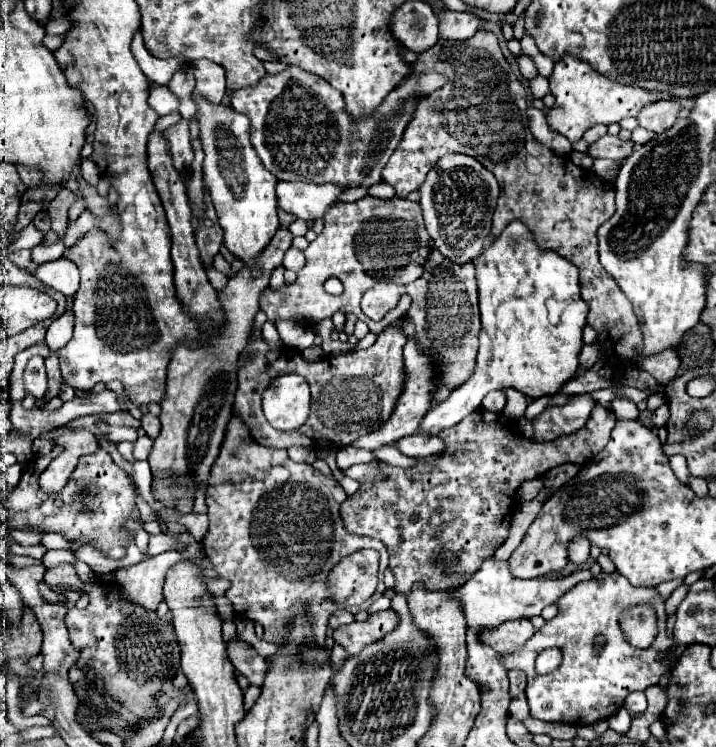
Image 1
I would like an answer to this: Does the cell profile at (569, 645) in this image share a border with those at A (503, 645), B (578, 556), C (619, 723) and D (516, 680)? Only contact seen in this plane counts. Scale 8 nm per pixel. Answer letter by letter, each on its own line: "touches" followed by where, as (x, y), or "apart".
A: touches (521, 646)
B: apart
C: touches (614, 713)
D: touches (521, 671)

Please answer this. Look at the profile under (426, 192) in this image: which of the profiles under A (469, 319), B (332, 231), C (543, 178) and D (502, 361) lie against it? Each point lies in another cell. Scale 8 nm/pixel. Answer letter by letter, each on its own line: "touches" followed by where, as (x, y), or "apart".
A: touches (448, 257)
B: touches (424, 223)
C: touches (483, 167)
D: touches (481, 250)

